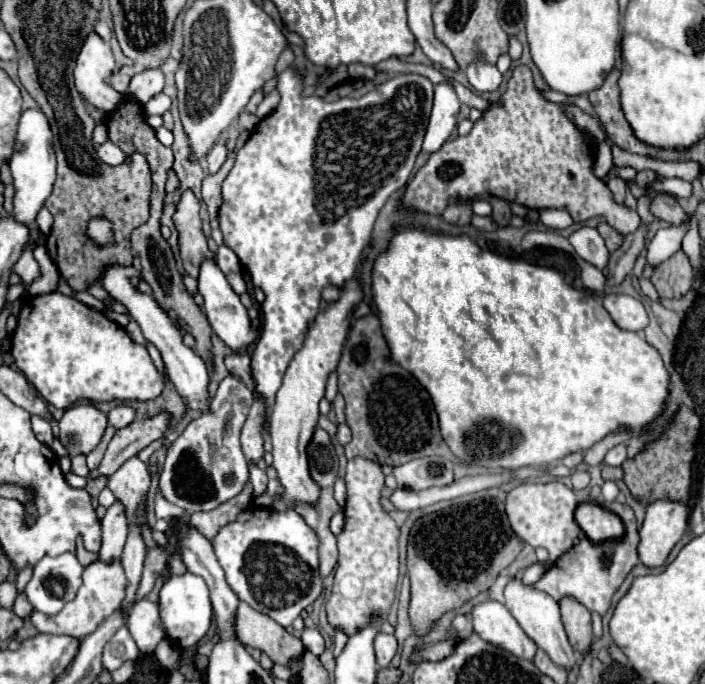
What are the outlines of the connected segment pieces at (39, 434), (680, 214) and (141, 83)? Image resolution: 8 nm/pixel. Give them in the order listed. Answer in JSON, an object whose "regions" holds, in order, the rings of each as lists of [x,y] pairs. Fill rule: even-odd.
{"regions":[[[[34,415],[34,417],[32,417],[32,427],[34,427],[34,435],[36,435],[36,439],[38,439],[38,441],[42,441],[44,445],[48,445],[48,447],[50,447],[50,445],[52,445],[52,441],[54,441],[50,423]]],[[[656,193],[650,201],[650,211],[656,219],[664,219],[672,225],[680,225],[686,219],[686,213],[682,211],[682,207],[678,205],[676,197],[672,195],[664,195],[664,193]]],[[[148,69],[140,75],[134,75],[128,85],[128,95],[132,95],[138,103],[148,103],[154,95],[158,95],[164,87],[164,73],[160,69]]]]}

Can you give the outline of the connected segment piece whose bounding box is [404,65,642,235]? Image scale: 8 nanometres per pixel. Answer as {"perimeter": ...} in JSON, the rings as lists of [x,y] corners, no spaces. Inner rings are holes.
{"perimeter":[[[526,65],[514,67],[512,77],[506,85],[506,93],[500,97],[500,103],[502,105],[490,105],[490,109],[484,111],[484,117],[474,123],[468,135],[446,141],[436,153],[430,155],[426,165],[418,169],[418,173],[406,187],[406,205],[440,215],[446,209],[450,197],[468,201],[476,195],[486,193],[502,197],[510,203],[524,205],[528,209],[564,209],[576,223],[604,217],[606,223],[620,235],[634,233],[640,227],[642,221],[638,213],[622,203],[616,203],[608,185],[594,175],[594,141],[574,125],[574,121],[566,115],[562,103],[550,103],[542,97],[540,89],[534,85],[532,71]]]}

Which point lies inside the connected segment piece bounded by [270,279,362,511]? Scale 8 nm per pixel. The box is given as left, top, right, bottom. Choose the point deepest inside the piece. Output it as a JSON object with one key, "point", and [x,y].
{"point":[295,414]}

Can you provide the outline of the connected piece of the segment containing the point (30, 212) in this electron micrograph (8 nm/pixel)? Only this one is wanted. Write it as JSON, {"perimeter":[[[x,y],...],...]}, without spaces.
{"perimeter":[[[38,107],[26,109],[20,117],[16,139],[18,139],[18,147],[22,145],[24,151],[14,153],[12,159],[10,159],[10,171],[12,171],[14,187],[16,187],[12,215],[20,223],[30,227],[30,241],[28,241],[28,245],[30,245],[30,243],[38,241],[38,227],[36,227],[34,219],[36,219],[38,211],[42,209],[44,201],[50,197],[52,185],[54,185],[54,179],[56,179],[56,155],[54,155],[54,149],[52,149],[52,131],[50,131],[50,125],[48,125],[48,117]]]}

